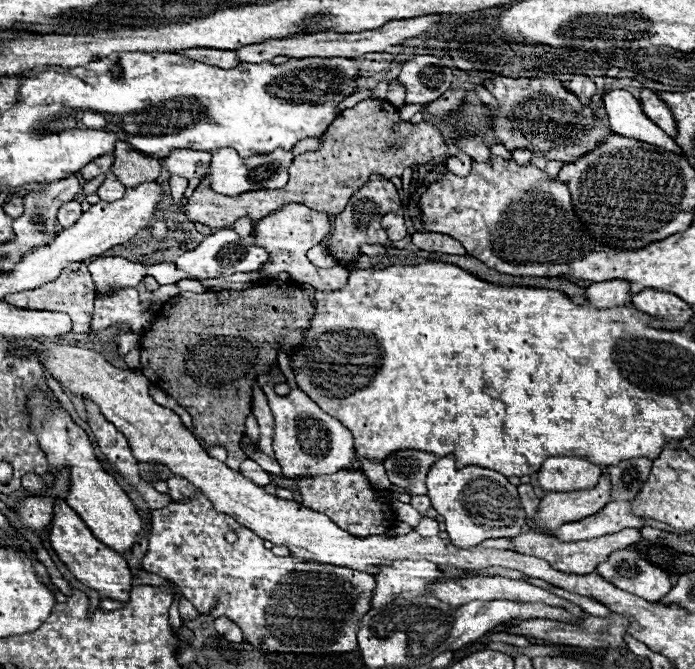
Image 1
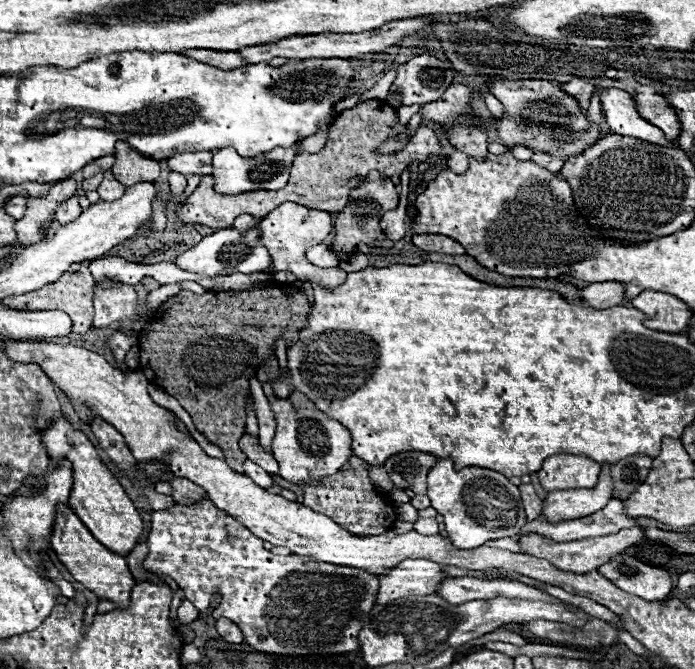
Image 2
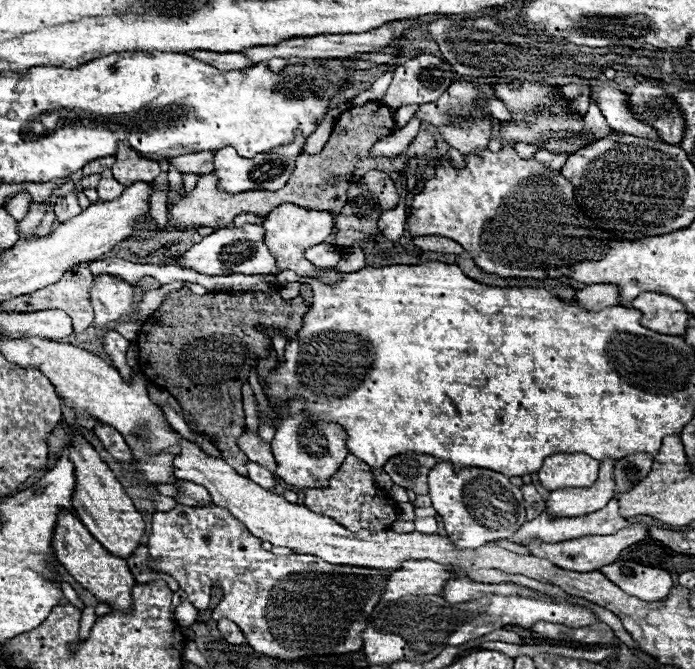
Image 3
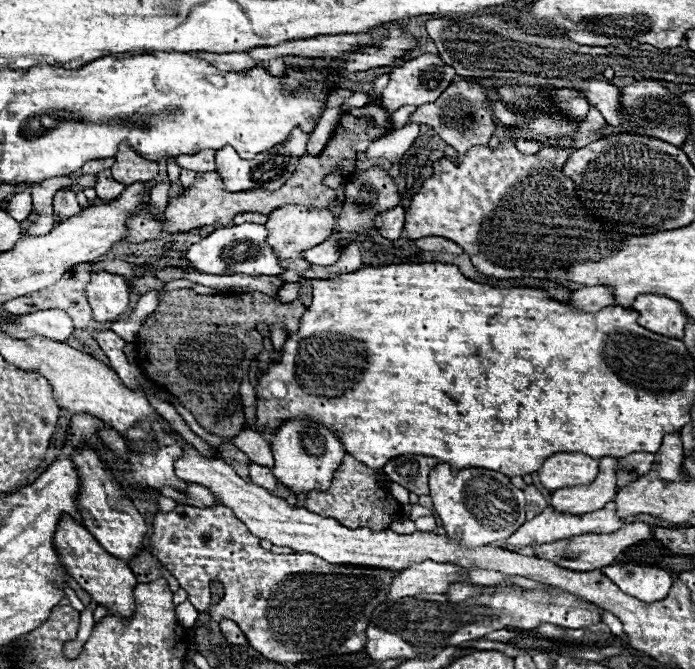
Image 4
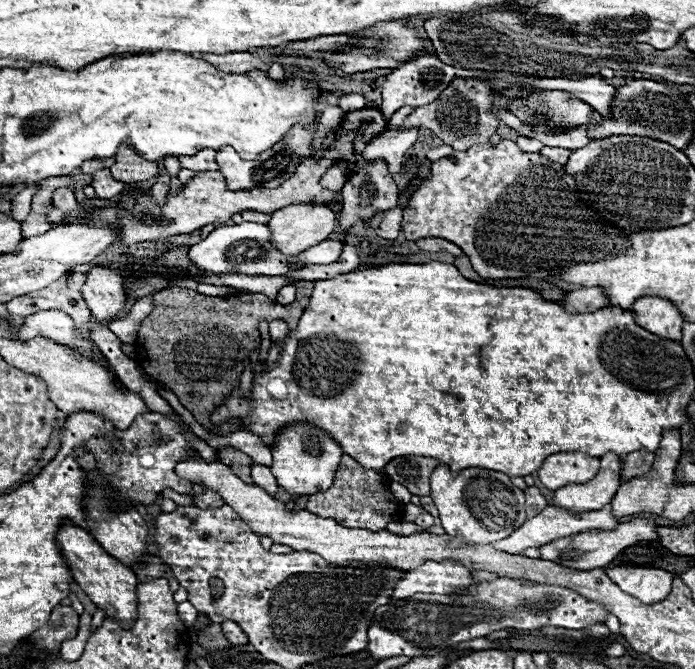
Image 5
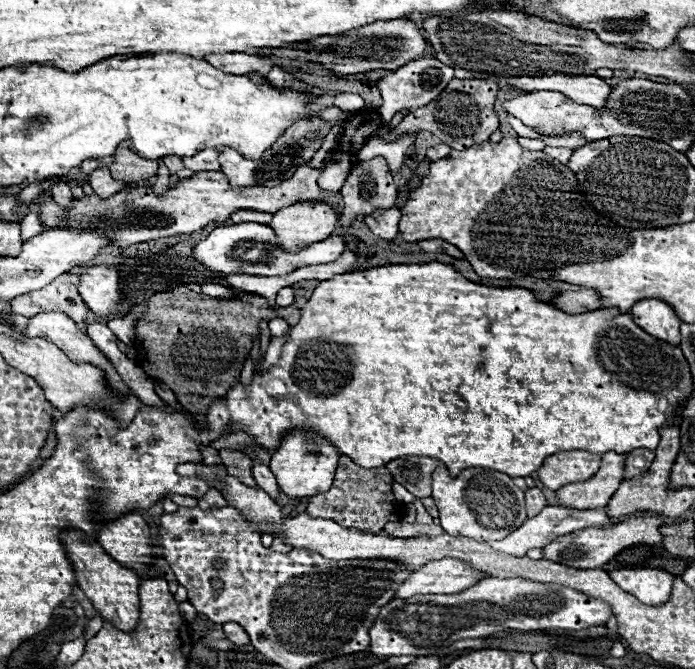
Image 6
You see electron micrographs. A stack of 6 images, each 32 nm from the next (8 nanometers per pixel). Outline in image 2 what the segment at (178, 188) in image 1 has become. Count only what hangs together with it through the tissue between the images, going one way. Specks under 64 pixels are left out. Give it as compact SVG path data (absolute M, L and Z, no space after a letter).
M170 172L168 178L170 178L170 190L172 190L172 194L180 196L184 192L184 188L186 188L186 178L182 174L178 174L178 172Z

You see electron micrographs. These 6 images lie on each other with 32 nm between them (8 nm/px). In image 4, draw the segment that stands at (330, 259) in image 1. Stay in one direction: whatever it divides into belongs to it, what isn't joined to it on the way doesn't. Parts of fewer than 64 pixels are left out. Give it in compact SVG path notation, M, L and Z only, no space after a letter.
M326 240L310 250L302 252L302 258L310 264L318 264L318 266L330 266L334 262L338 262L342 252L342 246L336 240Z

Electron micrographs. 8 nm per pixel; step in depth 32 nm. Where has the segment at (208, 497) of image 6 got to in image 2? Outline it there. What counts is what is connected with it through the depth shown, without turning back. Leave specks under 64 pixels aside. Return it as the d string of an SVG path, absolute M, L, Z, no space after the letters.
M172 478L170 484L174 488L172 498L178 504L194 504L194 502L200 502L202 498L208 498L206 490L202 490L200 486L196 486L192 482L186 482L186 478Z

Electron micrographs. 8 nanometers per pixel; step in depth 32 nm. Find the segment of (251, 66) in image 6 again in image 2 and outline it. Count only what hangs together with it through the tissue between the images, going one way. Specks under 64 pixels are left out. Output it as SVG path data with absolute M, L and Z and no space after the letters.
M186 50L186 56L216 66L220 70L234 70L246 66L246 60L238 52L216 52L216 50Z

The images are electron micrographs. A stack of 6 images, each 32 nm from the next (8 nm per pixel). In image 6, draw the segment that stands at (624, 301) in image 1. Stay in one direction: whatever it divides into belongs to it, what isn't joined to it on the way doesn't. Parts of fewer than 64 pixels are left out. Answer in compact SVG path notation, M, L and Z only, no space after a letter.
M568 290L568 292L560 292L556 298L550 298L550 304L568 314L578 314L600 308L600 298L594 290L578 290L578 292Z

